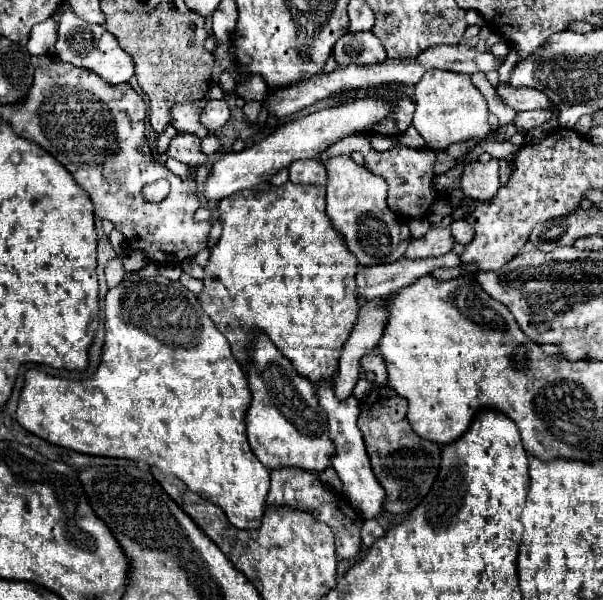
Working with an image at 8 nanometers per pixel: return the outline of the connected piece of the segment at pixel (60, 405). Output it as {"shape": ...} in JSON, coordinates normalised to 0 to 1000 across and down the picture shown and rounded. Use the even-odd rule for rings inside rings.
{"shape":[[[216,453],[206,460],[202,473],[192,480],[182,480],[176,490],[176,570],[172,570],[172,587],[169,587],[169,603],[153,630],[143,637],[123,637],[123,633],[106,633],[106,630],[86,630],[70,617],[46,617],[43,620],[43,643],[36,650],[33,670],[30,670],[30,703],[53,723],[80,733],[83,740],[133,753],[133,757],[149,757],[149,760],[182,760],[182,763],[209,763],[222,770],[239,770],[245,777],[255,777],[269,783],[275,793],[289,793],[302,800],[318,820],[332,823],[345,837],[365,843],[371,857],[378,860],[381,873],[391,880],[405,883],[428,883],[434,873],[434,860],[441,850],[441,823],[448,810],[448,783],[421,763],[421,753],[415,750],[411,730],[408,730],[408,683],[415,677],[415,647],[405,617],[385,593],[378,567],[362,553],[348,527],[335,517],[325,490],[318,490],[312,480],[305,480],[299,470],[262,470],[262,467],[235,467],[229,463],[226,453]]]}

